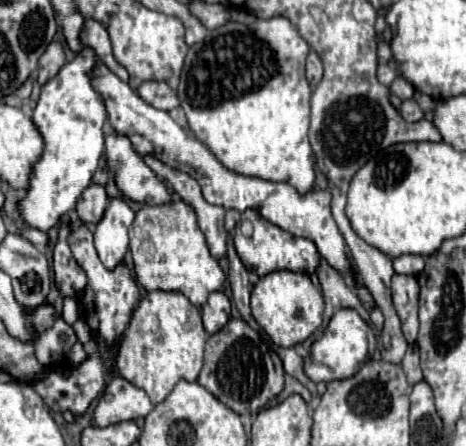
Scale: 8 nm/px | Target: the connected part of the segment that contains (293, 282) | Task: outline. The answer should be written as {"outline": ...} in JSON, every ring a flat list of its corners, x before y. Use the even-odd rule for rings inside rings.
{"outline":[[278,270,262,276,258,284,252,288,250,308,252,316,262,326,262,330,272,338,272,342,288,348,304,342,322,324,324,300,320,290,308,278,308,274]]}

